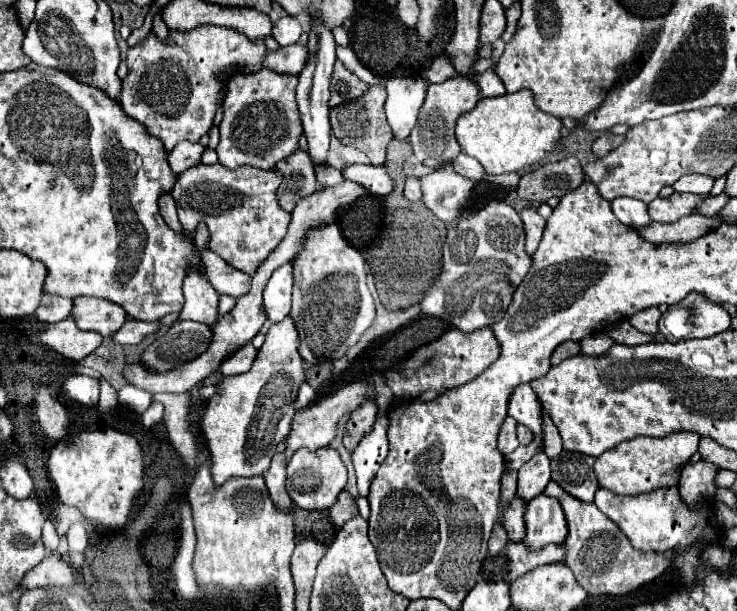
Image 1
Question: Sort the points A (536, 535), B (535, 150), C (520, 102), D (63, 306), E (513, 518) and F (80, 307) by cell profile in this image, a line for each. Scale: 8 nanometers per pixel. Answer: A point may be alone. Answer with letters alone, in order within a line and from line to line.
A
B C
D
E
F

